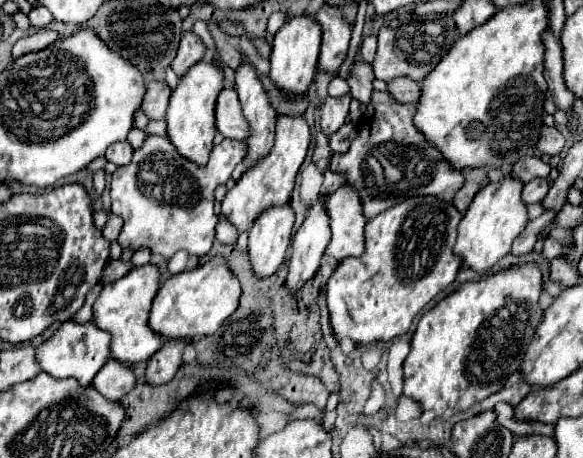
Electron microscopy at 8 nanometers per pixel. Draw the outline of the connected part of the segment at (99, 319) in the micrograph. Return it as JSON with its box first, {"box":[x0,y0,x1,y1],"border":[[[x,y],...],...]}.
{"box":[92,263,162,365],"border":[[[148,263],[144,267],[132,269],[122,279],[104,285],[102,293],[98,295],[92,307],[94,311],[92,321],[96,321],[94,325],[98,325],[102,331],[108,331],[112,335],[112,341],[110,341],[112,359],[126,365],[134,365],[140,361],[148,361],[160,349],[162,339],[156,337],[152,329],[148,329],[148,313],[150,313],[154,295],[158,293],[158,277],[160,277],[158,269]]]}

